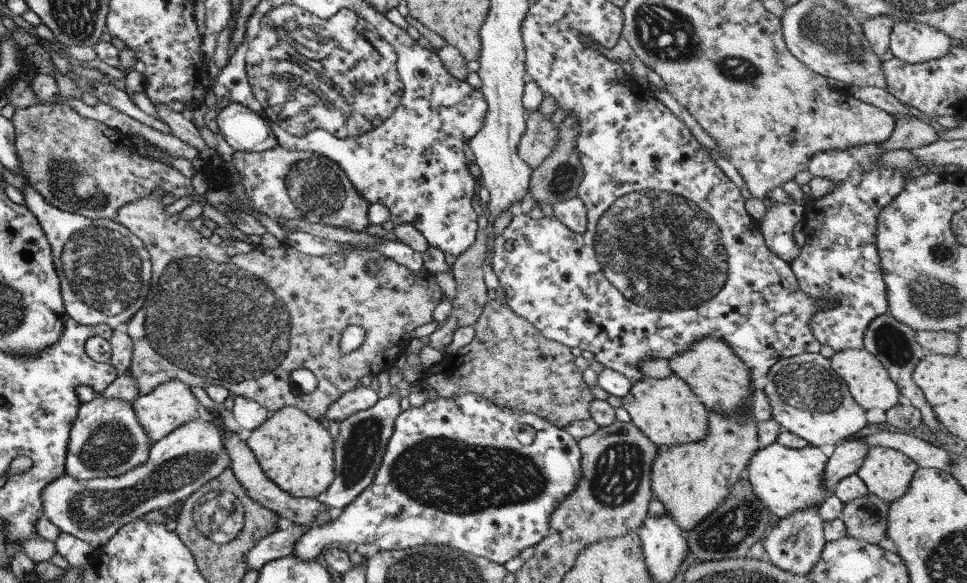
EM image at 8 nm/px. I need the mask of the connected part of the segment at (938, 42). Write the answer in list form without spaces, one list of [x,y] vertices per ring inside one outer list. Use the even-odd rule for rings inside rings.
[[[916,20],[898,21],[890,34],[892,54],[908,64],[924,63],[946,56],[950,52],[950,38]]]

